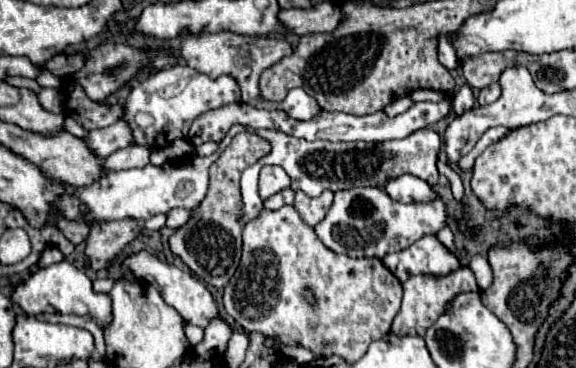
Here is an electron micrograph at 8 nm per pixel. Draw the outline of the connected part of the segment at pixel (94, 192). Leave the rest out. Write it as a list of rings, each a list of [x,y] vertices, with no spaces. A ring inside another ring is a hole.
[[[236,124],[230,128],[230,132],[226,138],[219,144],[219,148],[212,156],[182,156],[182,158],[174,158],[162,166],[154,166],[148,164],[144,168],[132,168],[132,170],[120,170],[120,172],[108,172],[106,176],[102,176],[98,182],[94,182],[94,186],[82,186],[82,188],[74,188],[76,196],[72,198],[62,198],[62,202],[58,204],[60,212],[74,220],[74,218],[88,218],[94,222],[102,222],[102,220],[124,220],[124,218],[134,218],[134,220],[148,220],[160,212],[170,212],[172,208],[188,208],[194,210],[202,204],[202,200],[206,198],[208,192],[208,168],[210,164],[220,156],[234,136],[242,130],[248,130],[242,124]],[[80,202],[86,204],[88,212],[82,214],[80,212]]]

